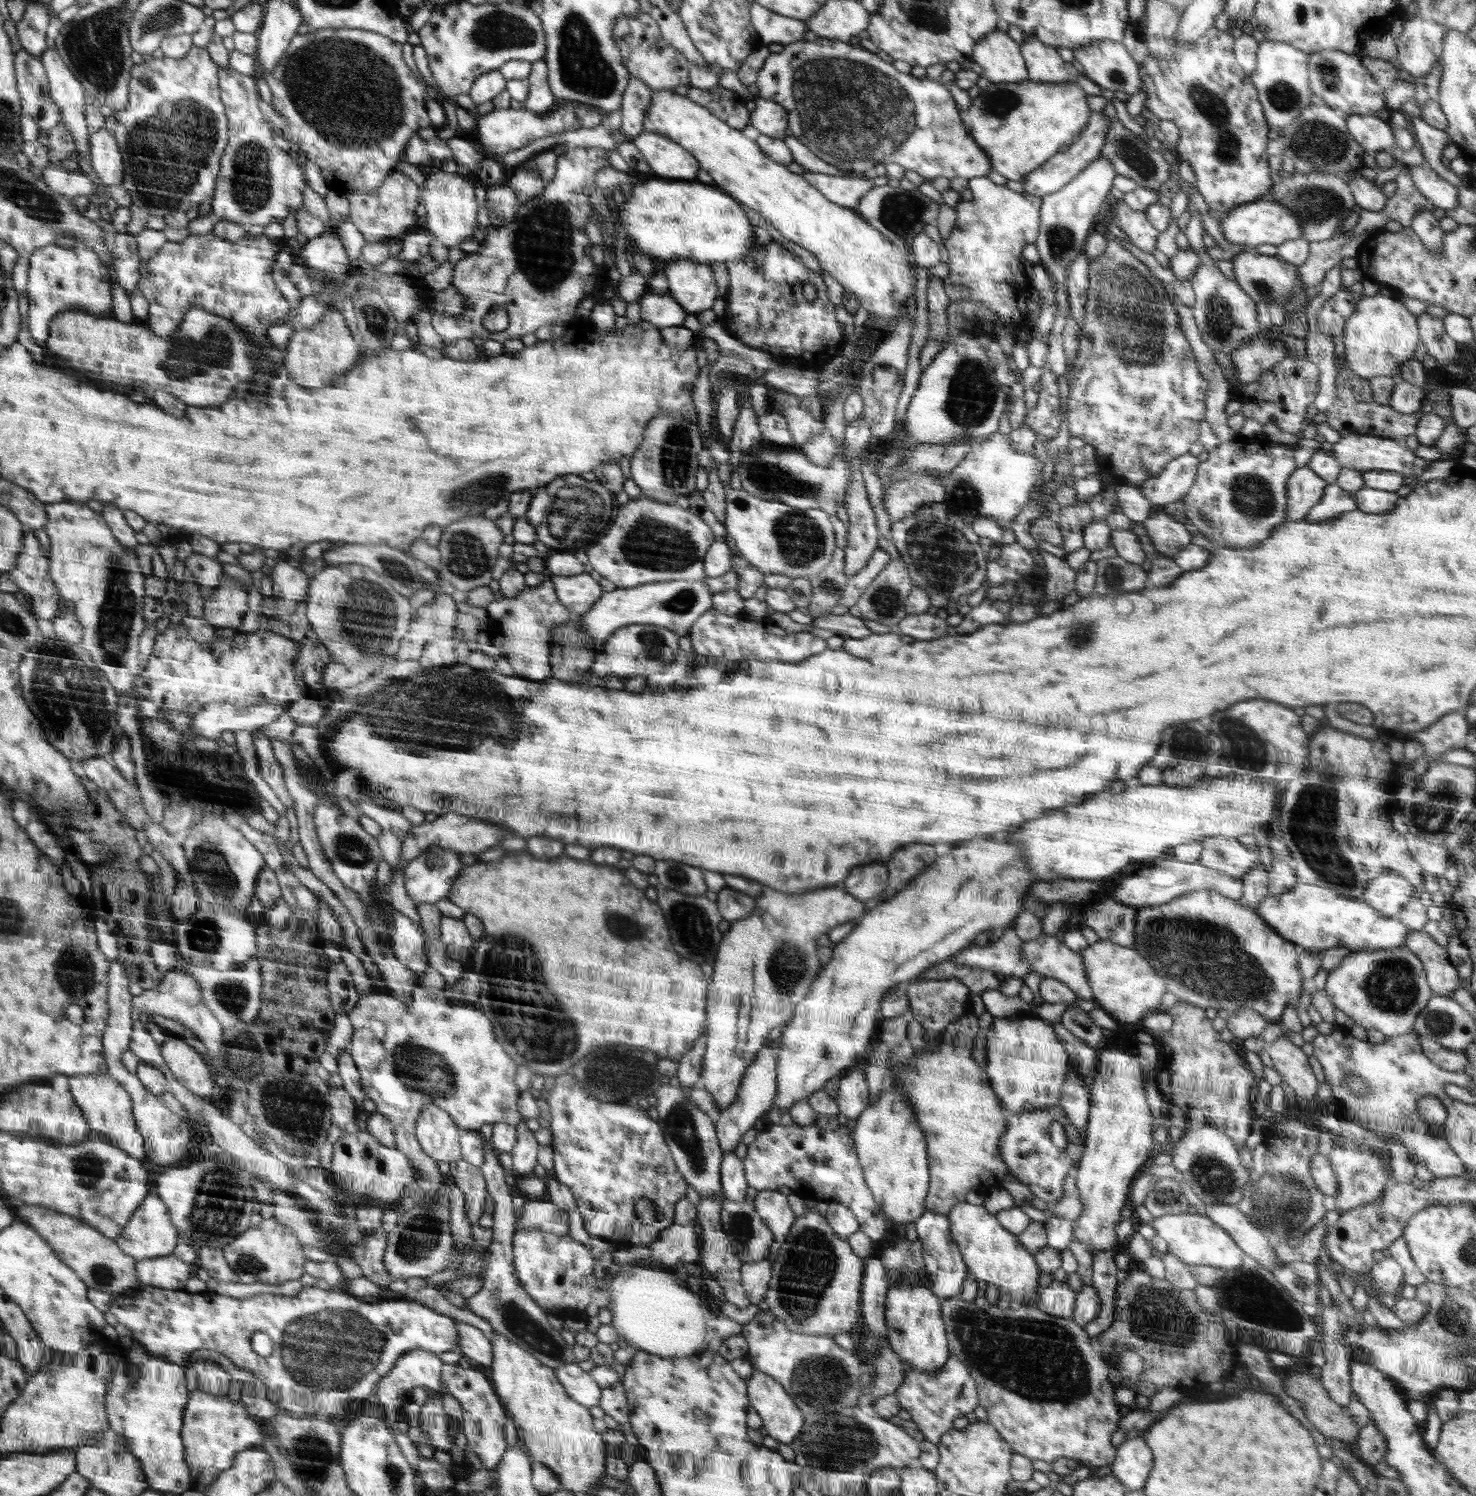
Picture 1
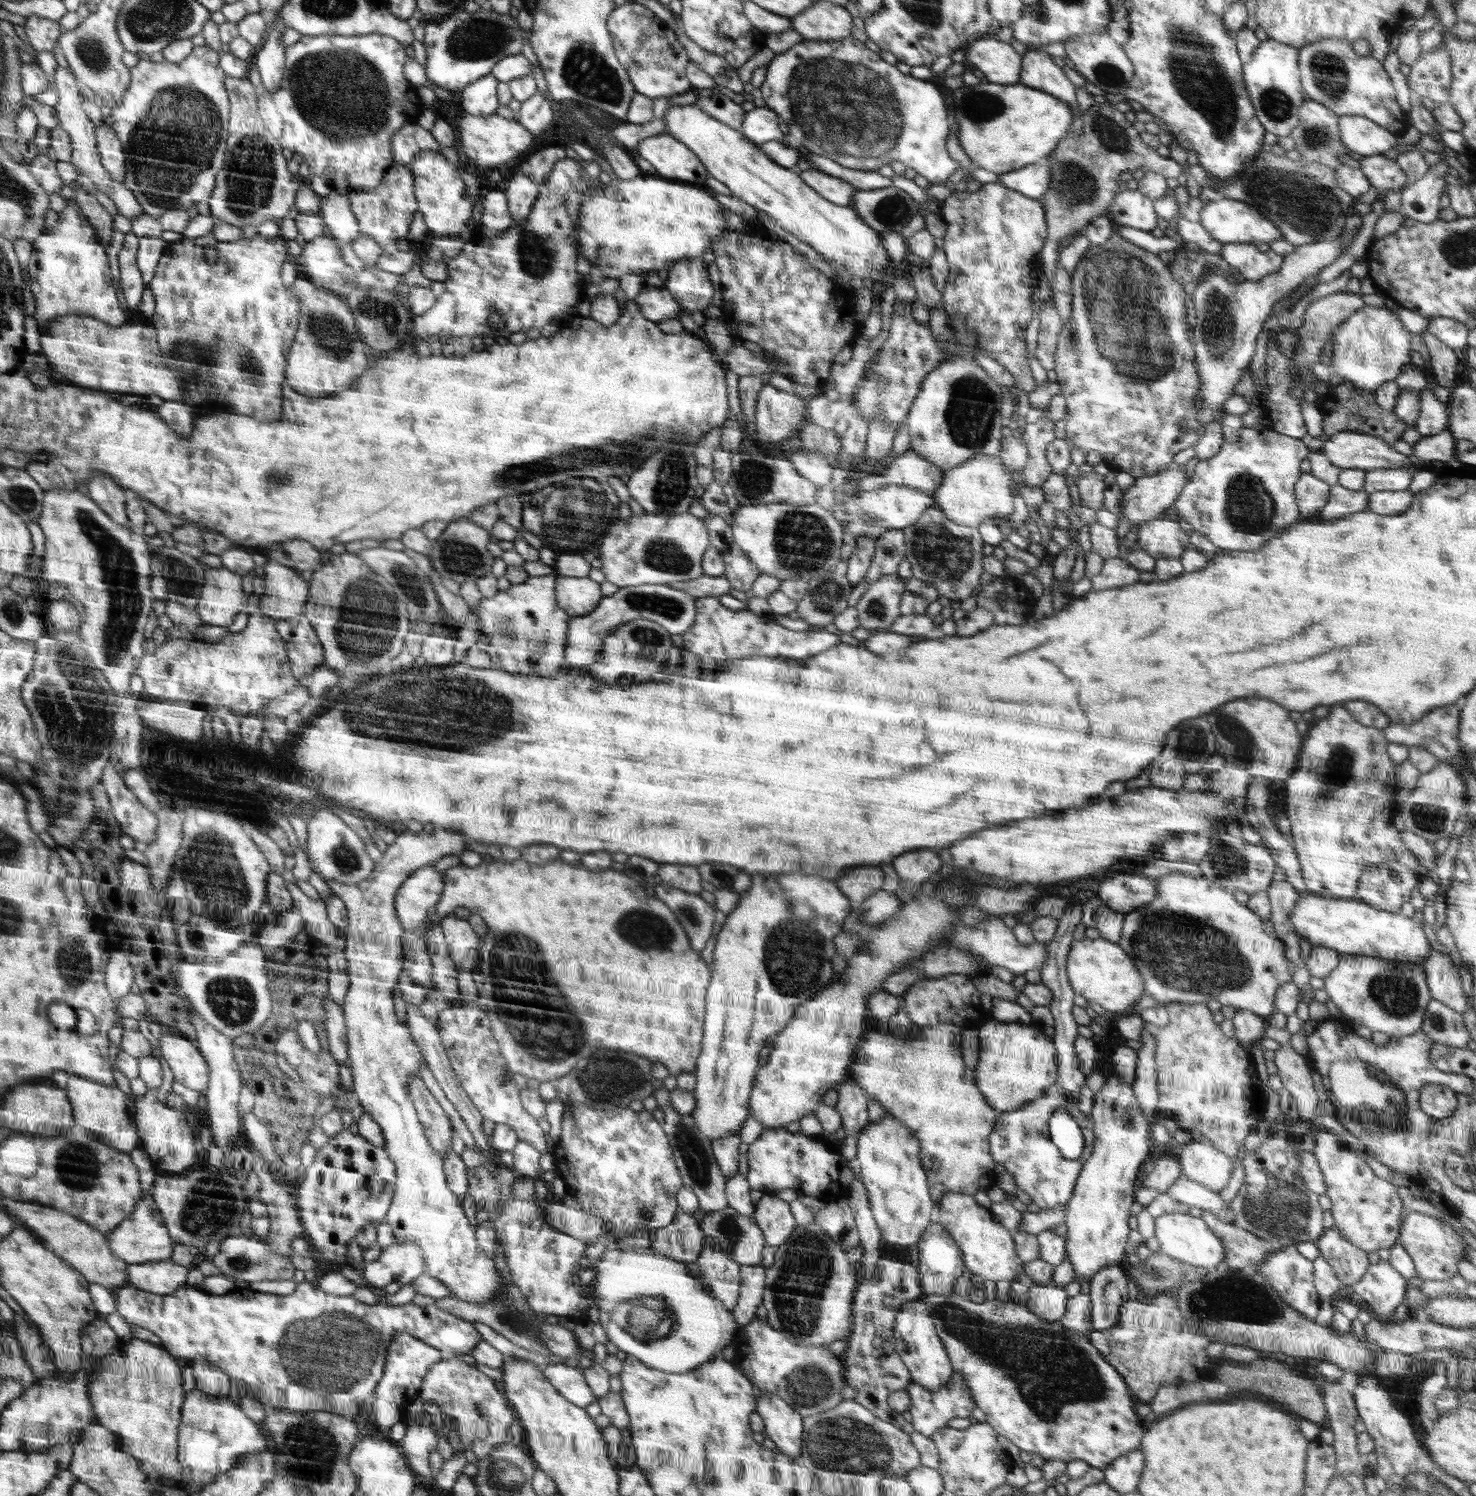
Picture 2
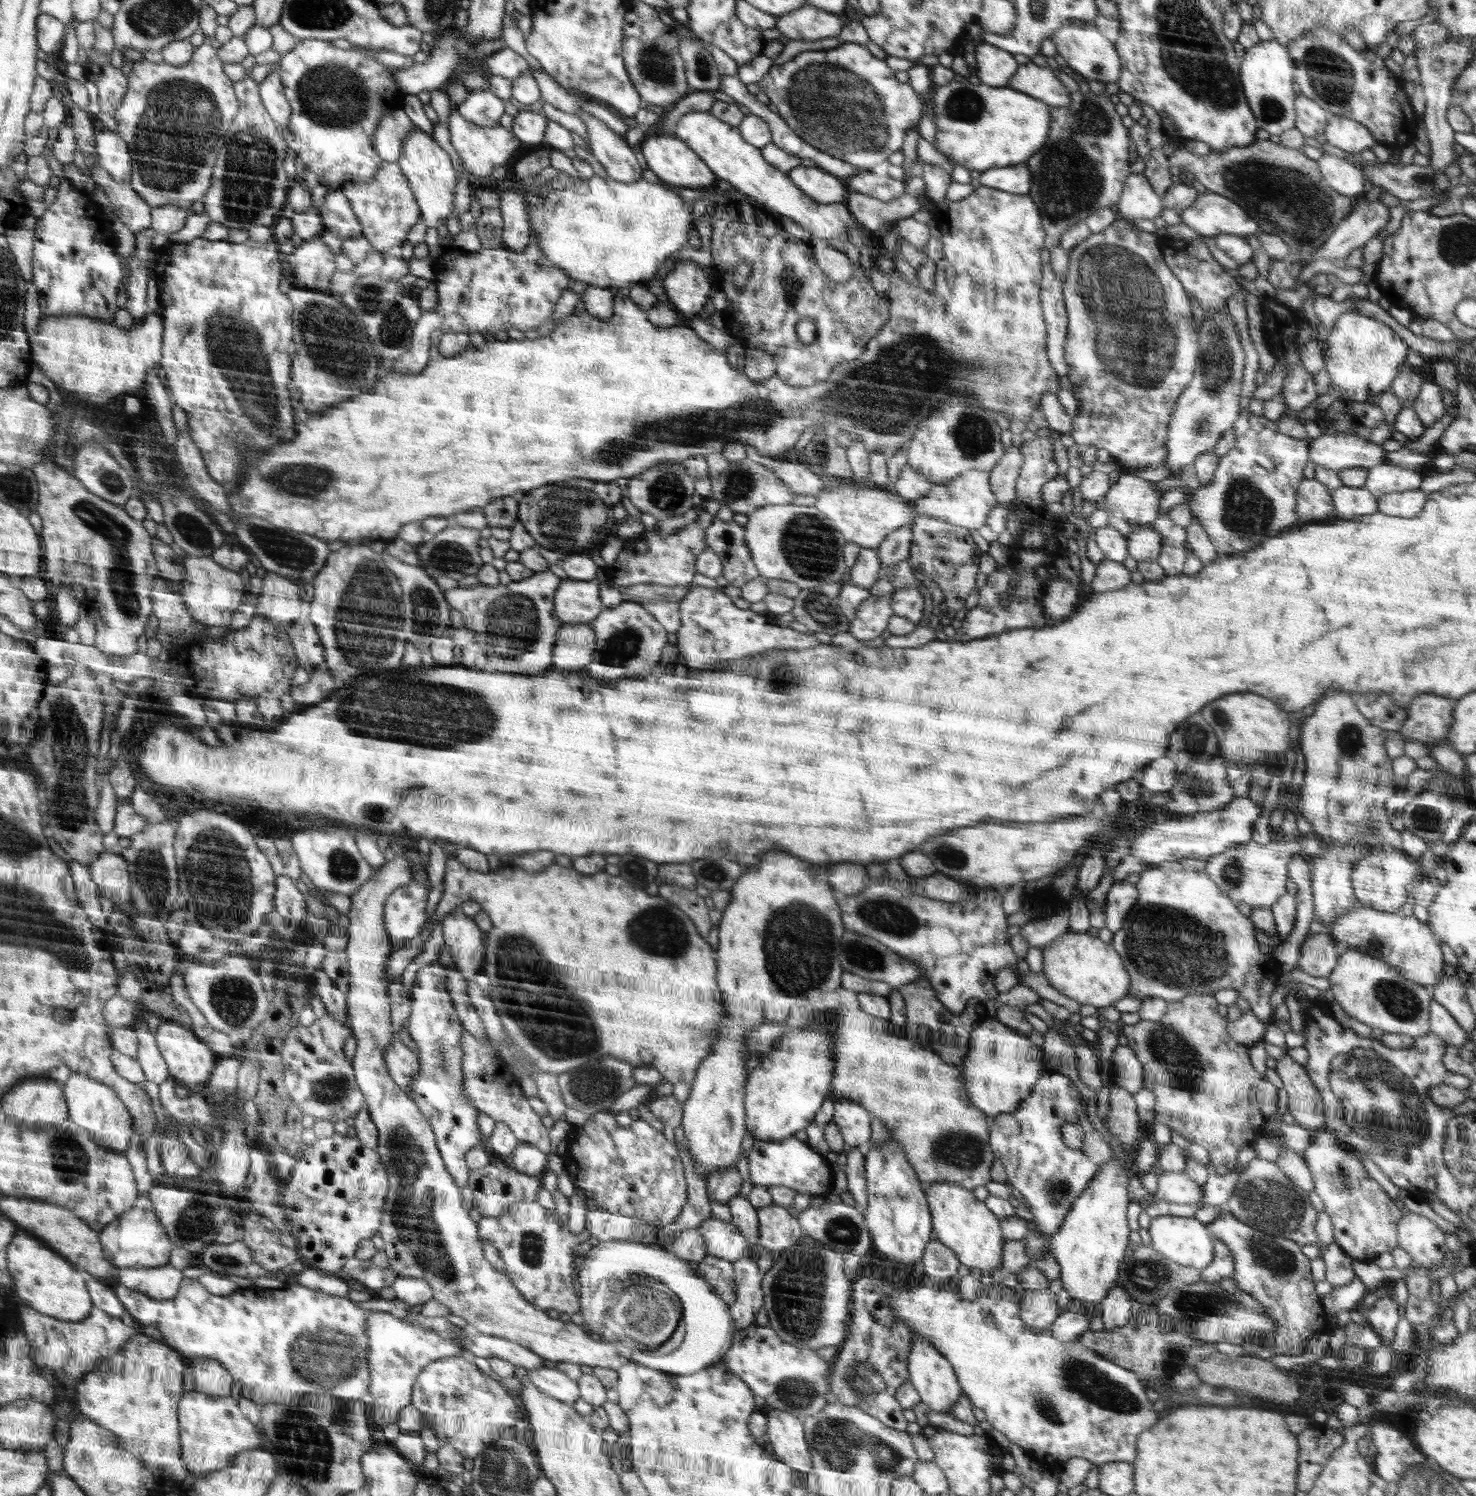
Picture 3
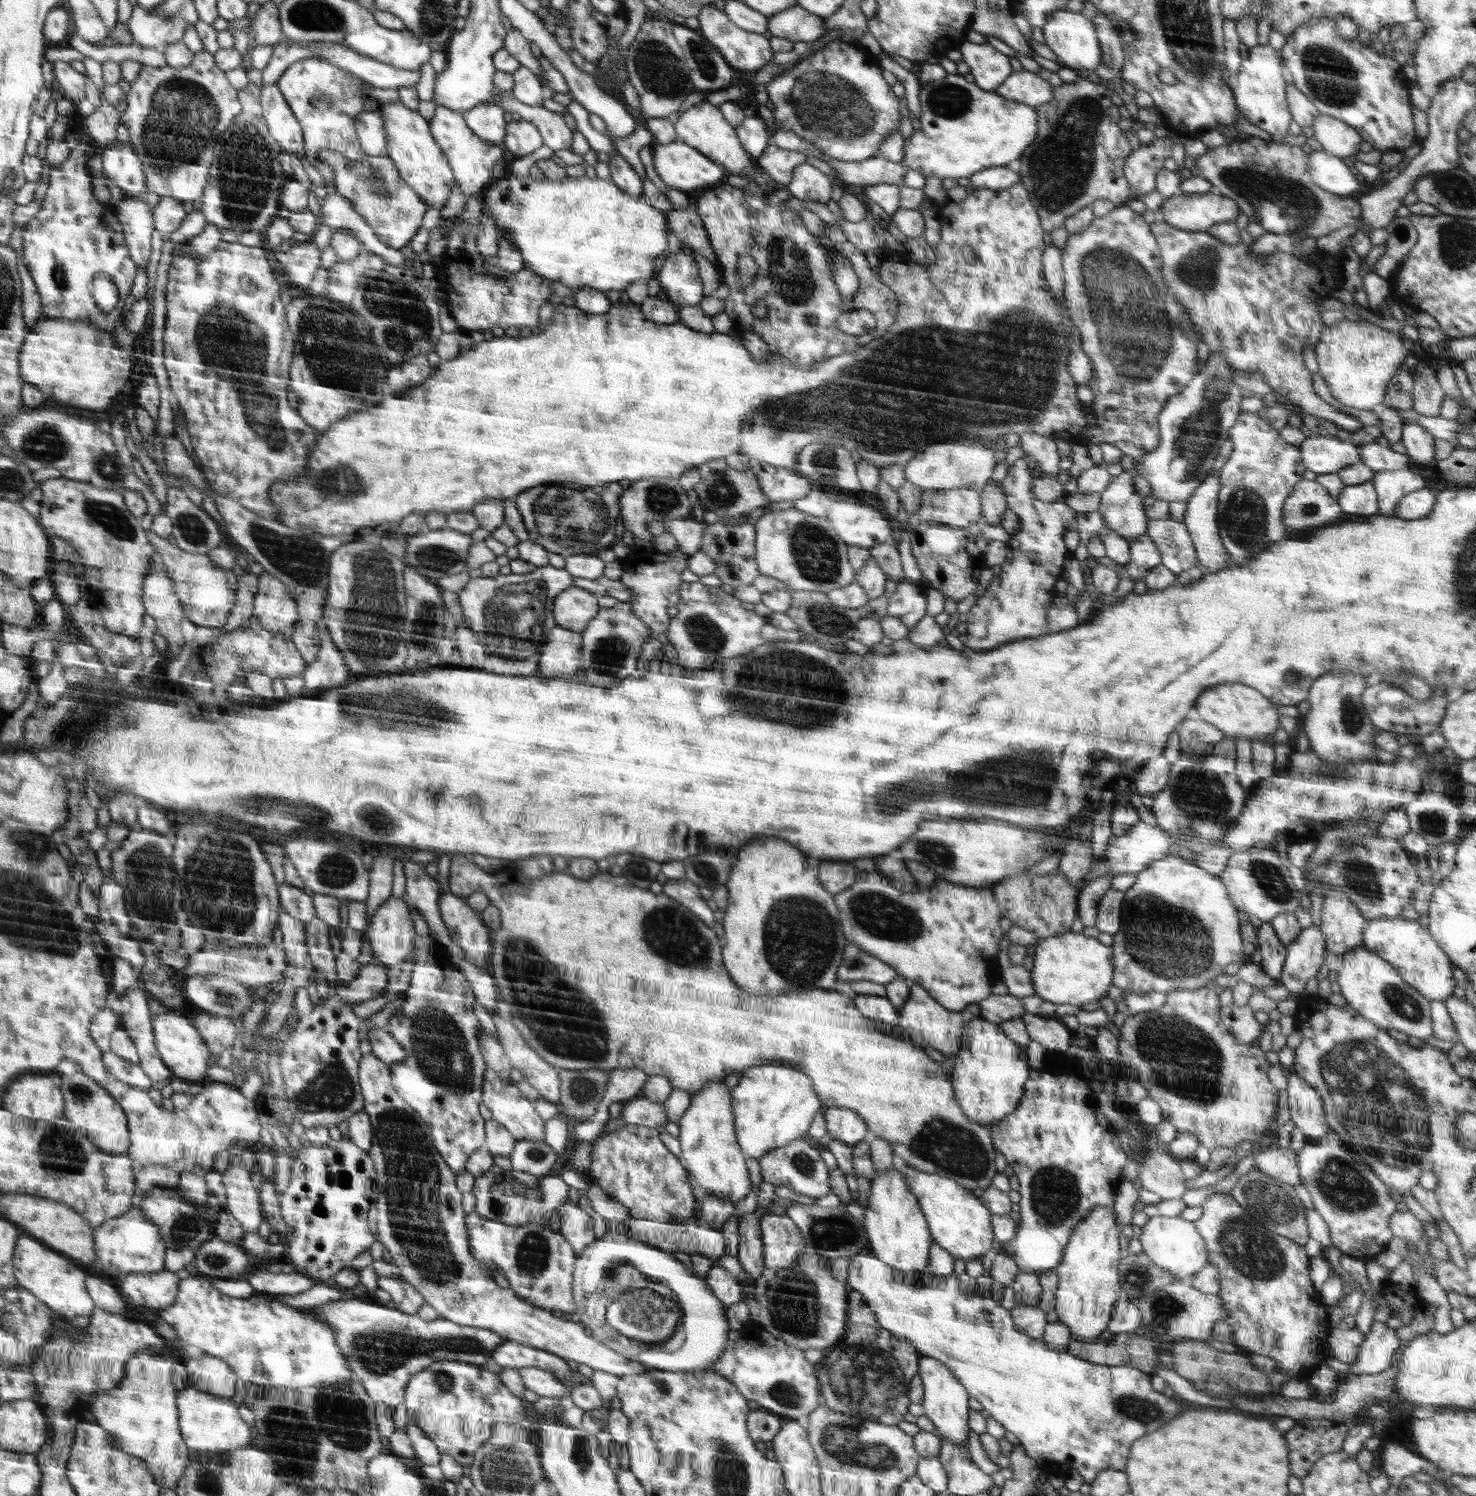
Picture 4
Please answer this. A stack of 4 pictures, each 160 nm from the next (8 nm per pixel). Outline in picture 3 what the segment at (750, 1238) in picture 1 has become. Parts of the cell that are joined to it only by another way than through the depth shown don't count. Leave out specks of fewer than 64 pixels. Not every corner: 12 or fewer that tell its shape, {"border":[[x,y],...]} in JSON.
{"border":[[711,1216],[697,1229],[708,1255],[731,1263],[751,1258],[733,1222]]}

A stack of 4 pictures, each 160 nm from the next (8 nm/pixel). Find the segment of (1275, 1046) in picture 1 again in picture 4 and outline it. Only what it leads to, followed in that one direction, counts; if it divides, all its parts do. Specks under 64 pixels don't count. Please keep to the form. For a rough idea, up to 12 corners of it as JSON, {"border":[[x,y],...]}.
{"border":[[1291,1073],[1288,1100],[1292,1122],[1316,1141],[1331,1132],[1323,1100]]}

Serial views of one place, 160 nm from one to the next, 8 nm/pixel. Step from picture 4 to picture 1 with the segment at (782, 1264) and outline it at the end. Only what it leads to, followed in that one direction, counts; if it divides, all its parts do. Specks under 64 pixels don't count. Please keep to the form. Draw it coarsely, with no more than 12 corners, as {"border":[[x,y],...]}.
{"border":[[780,1190],[758,1191],[755,1211],[783,1243],[795,1224]]}

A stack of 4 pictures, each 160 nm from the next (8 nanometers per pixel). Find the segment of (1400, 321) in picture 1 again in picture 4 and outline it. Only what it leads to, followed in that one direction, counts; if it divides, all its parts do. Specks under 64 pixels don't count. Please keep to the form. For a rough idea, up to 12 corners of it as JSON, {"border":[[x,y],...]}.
{"border":[[1367,321],[1324,327],[1315,369],[1331,395],[1379,409],[1411,351]]}

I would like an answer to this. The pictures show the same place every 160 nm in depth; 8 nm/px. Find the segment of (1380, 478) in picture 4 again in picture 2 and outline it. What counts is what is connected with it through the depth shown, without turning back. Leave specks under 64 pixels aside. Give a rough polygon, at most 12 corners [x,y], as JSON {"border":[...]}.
{"border":[[1406,469],[1366,471],[1367,493],[1407,489]]}

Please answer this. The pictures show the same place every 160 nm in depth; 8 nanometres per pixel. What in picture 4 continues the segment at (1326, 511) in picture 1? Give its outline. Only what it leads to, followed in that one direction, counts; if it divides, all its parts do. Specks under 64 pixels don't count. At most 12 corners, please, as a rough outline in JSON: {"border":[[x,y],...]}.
{"border":[[1371,480],[1345,485],[1337,503],[1345,516],[1379,514]]}

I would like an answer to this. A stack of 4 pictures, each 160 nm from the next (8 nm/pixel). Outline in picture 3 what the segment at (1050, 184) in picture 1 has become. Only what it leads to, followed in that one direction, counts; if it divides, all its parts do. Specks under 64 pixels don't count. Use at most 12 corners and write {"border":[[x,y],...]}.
{"border":[[1022,164],[980,172],[975,184],[1027,195],[1031,172]]}

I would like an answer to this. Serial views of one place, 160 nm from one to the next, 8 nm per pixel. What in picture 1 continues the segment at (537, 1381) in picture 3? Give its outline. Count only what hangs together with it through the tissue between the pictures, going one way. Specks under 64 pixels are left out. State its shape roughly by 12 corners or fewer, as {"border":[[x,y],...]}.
{"border":[[578,1363],[555,1371],[567,1395],[586,1408],[601,1386]]}

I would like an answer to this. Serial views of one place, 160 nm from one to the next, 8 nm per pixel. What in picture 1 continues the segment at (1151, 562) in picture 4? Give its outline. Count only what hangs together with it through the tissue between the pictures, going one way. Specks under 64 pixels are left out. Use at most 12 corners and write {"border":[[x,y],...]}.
{"border":[[1162,511],[1143,526],[1154,548],[1172,557],[1193,534]]}

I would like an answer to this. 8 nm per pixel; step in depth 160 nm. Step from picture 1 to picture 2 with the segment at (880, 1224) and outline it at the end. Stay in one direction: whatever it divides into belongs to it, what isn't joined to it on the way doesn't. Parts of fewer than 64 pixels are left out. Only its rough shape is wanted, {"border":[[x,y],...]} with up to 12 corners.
{"border":[[764,1128],[749,1144],[754,1190],[793,1188],[831,1203],[856,1163],[822,1142]]}

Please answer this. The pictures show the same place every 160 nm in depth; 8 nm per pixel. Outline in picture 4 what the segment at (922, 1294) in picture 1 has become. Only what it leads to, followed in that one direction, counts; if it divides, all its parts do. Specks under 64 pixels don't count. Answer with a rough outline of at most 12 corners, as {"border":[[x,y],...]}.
{"border":[[920,1358],[925,1416],[968,1449],[969,1394],[957,1376]]}

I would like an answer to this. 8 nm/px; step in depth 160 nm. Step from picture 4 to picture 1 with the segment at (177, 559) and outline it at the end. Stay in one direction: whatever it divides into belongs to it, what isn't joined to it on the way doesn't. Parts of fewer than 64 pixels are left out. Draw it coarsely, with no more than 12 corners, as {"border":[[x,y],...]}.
{"border":[[225,573],[205,602],[204,620],[237,630],[246,592]]}

